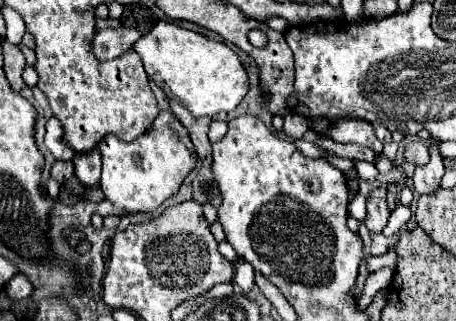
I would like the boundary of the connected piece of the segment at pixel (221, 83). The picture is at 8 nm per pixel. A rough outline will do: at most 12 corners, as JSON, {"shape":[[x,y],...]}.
{"shape":[[161,20],[135,42],[193,116],[231,112],[249,80],[229,46]]}

